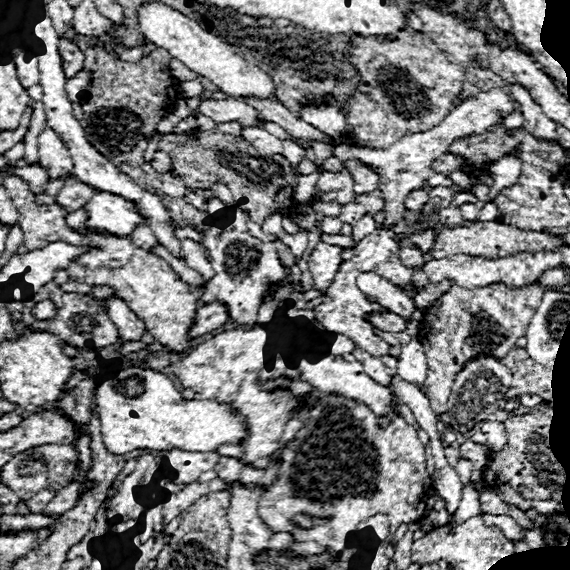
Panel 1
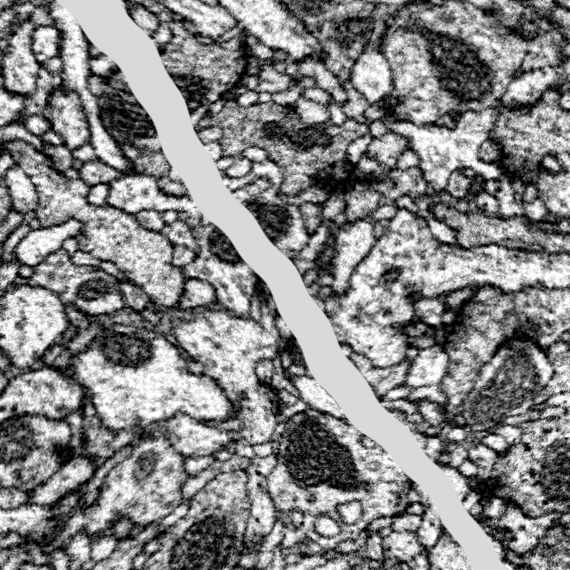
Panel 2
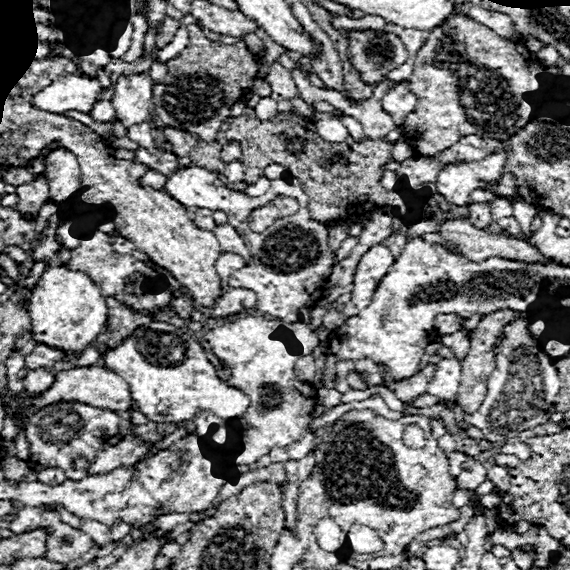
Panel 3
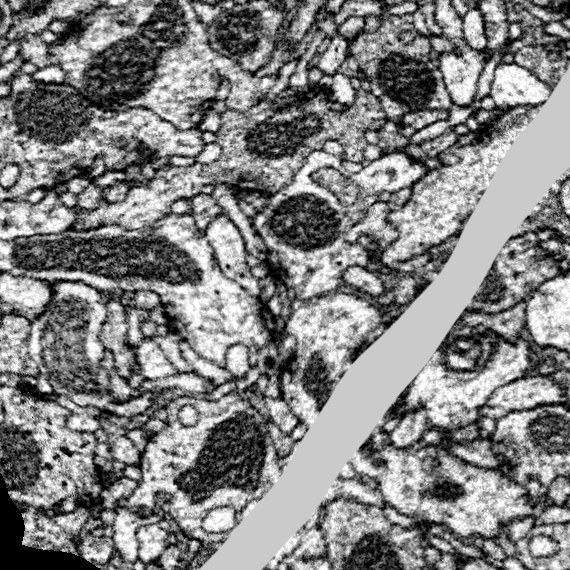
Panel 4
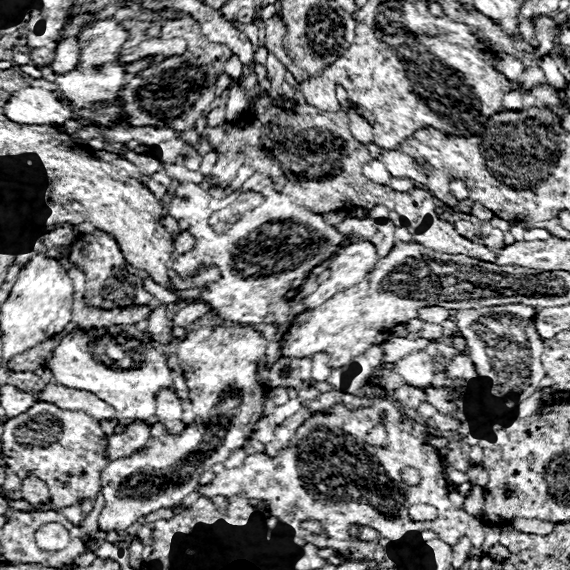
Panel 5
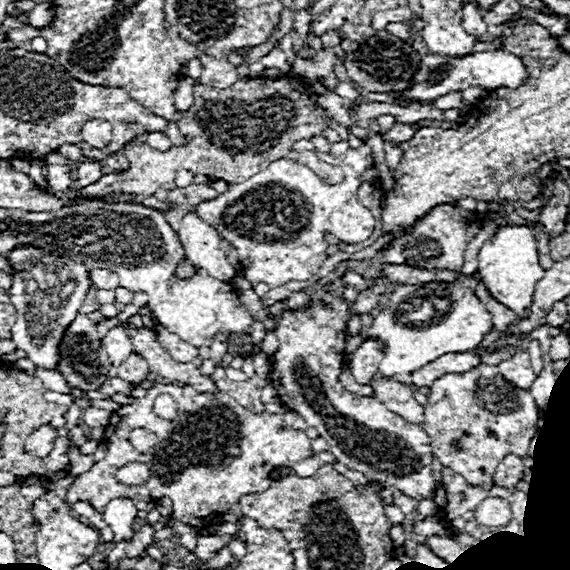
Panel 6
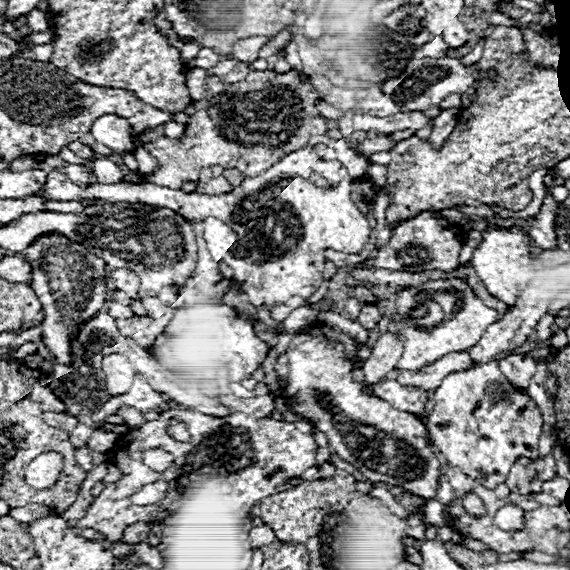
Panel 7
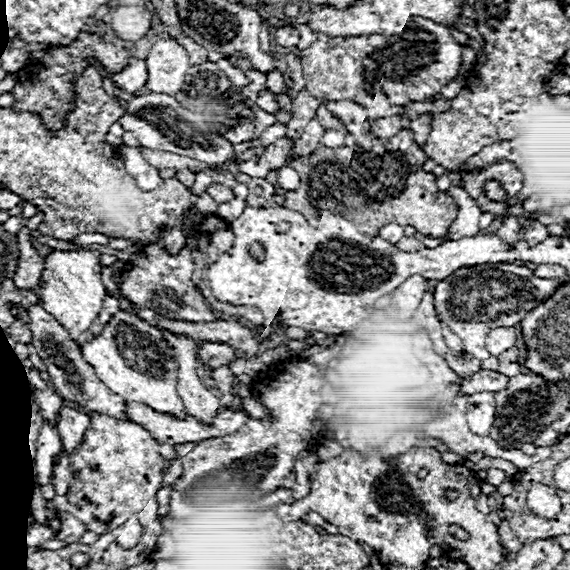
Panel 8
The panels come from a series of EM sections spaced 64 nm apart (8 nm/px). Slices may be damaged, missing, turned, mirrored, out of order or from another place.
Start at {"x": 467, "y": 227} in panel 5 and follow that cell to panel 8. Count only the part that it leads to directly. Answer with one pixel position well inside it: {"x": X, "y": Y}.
{"x": 509, "y": 232}

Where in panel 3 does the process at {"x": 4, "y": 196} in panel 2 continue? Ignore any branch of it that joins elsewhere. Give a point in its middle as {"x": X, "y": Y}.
{"x": 36, "y": 193}

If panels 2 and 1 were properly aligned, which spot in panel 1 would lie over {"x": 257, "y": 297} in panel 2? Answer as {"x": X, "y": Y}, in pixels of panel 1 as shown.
{"x": 269, "y": 305}

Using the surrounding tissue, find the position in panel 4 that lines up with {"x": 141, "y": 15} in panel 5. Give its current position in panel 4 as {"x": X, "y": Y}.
{"x": 425, "y": 0}

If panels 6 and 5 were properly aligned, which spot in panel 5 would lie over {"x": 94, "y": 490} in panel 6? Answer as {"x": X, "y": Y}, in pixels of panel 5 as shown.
{"x": 456, "y": 533}

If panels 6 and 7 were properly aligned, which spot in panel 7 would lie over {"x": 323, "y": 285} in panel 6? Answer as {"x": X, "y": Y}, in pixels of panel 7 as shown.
{"x": 328, "y": 297}

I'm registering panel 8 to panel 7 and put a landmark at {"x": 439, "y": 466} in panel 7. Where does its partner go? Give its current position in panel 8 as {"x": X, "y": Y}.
{"x": 163, "y": 494}

